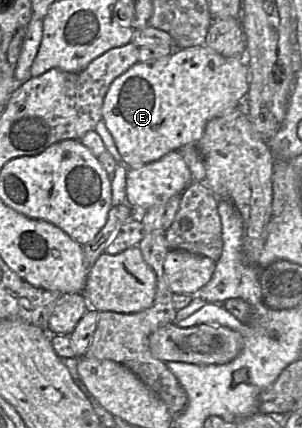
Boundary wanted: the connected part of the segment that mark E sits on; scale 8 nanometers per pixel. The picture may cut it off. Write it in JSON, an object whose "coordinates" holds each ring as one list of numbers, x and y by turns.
{"coordinates":[[205,44,174,49,168,56,138,62,117,77,110,85,103,101,102,121,111,133,123,162,128,168,139,168,161,159,181,147,197,143,206,124,239,107,249,90,247,53,243,59,224,57]]}

